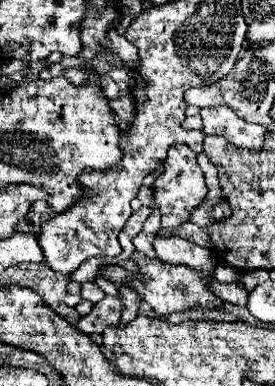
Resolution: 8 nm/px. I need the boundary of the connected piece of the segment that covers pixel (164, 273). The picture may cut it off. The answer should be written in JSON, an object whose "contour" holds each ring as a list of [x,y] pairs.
{"contour":[[[132,257],[132,259],[144,271],[144,277],[138,283],[130,283],[130,285],[142,295],[142,299],[156,311],[158,317],[164,317],[174,311],[186,311],[196,305],[206,305],[206,307],[222,305],[222,301],[206,287],[206,283],[212,277],[196,273],[184,265],[170,265],[170,263],[162,263],[162,261],[152,261],[148,257]]]}

